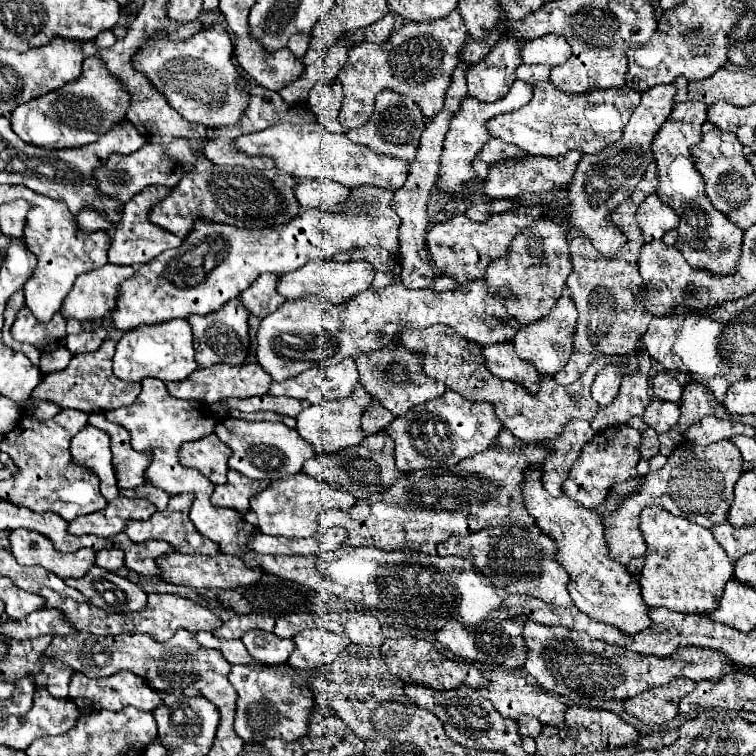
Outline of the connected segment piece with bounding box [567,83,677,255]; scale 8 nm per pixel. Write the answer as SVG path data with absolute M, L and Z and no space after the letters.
M673 83L657 85L657 87L651 87L651 91L645 91L641 95L641 103L631 113L631 119L623 129L623 137L617 143L605 147L601 153L583 155L579 163L579 171L575 171L571 189L567 189L567 197L571 201L569 223L575 231L587 235L591 243L599 247L599 251L603 251L603 255L605 253L613 255L625 243L625 235L617 227L607 223L607 215L615 211L615 207L631 195L635 185L641 181L645 169L651 165L653 161L651 143L675 105L673 101L675 93L677 93L677 87Z

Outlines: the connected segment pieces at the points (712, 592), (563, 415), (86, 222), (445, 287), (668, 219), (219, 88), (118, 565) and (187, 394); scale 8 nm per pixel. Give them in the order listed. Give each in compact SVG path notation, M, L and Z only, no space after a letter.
M661 507L643 509L641 527L647 543L645 567L639 577L645 603L679 613L715 611L725 583L733 577L733 565L727 553L715 543L711 531L693 525L683 517L669 515L669 511L663 511Z
M433 325L433 328L431 327L429 330L404 331L401 341L407 349L423 351L423 355L427 355L427 359L423 359L423 371L431 379L443 381L451 391L457 391L459 395L463 395L469 401L489 401L495 407L495 413L503 421L503 425L517 439L521 439L525 443L559 439L561 429L571 419L591 421L595 417L595 413L599 411L599 407L595 407L595 401L591 399L591 393L589 393L595 373L599 371L599 367L603 367L603 363L619 361L619 357L615 357L615 355L613 357L601 355L587 367L587 371L581 375L581 379L577 379L575 383L571 383L567 387L559 385L555 379L541 377L541 391L537 397L533 397L533 395L527 395L527 391L523 391L523 387L519 387L517 383L499 379L491 371L487 371L483 347L479 343L471 343L471 341L463 339L447 325Z
M83 211L83 215L75 215L75 221L79 223L81 233L91 233L97 229L109 229L111 223L107 223L107 219L103 219L103 215L95 215L95 211Z
M437 277L435 283L433 283L433 289L435 291L453 291L453 289L459 289L459 283L453 279L453 277Z
M649 195L637 211L637 219L647 243L659 241L667 231L677 229L679 215L665 205L657 195Z
M215 23L207 29L199 29L183 41L175 41L165 35L163 41L147 41L147 45L135 53L133 69L143 73L181 117L203 123L205 127L231 125L241 119L249 103L249 95L241 93L235 85L241 75L237 73L231 57L231 37L219 23Z
M107 549L107 551L99 551L95 553L95 563L103 569L109 569L109 571L117 571L117 569L123 569L123 553L121 551L115 551L115 549Z
M247 363L243 367L227 367L227 365L215 365L209 369L199 369L195 375L191 375L183 383L167 383L167 389L173 397L179 399L199 399L203 403L217 403L219 399L227 397L255 397L255 395L265 395L269 385L271 385L271 375L261 369L257 363Z

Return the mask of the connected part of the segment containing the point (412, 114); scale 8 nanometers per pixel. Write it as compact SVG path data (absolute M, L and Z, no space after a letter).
M385 89L377 95L377 105L375 105L375 111L373 111L371 119L363 127L347 129L343 133L351 141L357 141L359 145L367 145L373 151L383 151L387 155L395 155L395 157L405 159L405 161L411 163L415 159L423 127L425 127L425 117L421 115L419 105L415 105L411 99L399 95L391 89Z

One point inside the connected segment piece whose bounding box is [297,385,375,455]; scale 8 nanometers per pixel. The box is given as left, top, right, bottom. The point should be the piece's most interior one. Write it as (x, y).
(332, 427)

